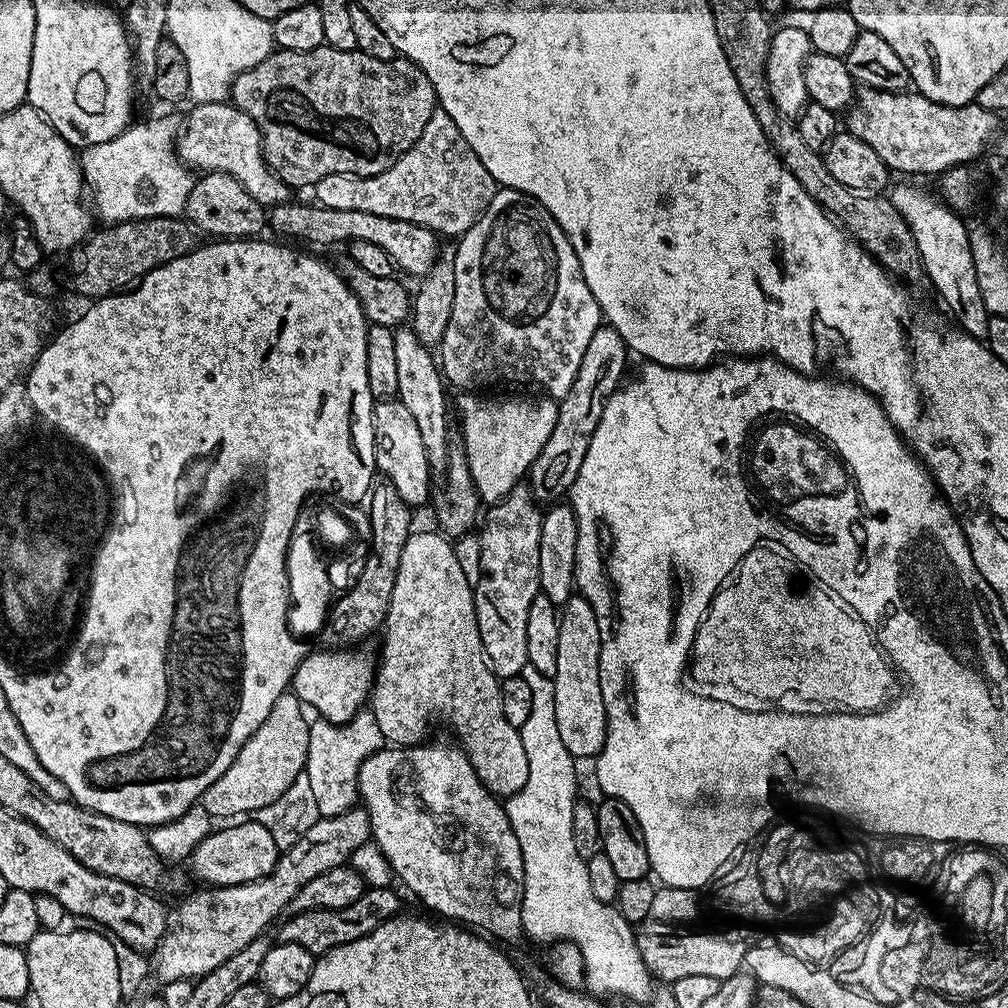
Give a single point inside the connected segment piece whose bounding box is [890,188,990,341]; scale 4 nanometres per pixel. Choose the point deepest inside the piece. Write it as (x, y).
(943, 244)

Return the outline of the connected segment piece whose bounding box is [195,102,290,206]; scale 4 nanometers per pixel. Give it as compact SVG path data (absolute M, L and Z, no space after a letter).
M231 102L197 104L195 108L200 114L200 120L204 122L206 116L202 118L202 114L206 112L202 110L208 110L208 172L225 172L230 174L230 178L238 178L238 182L246 186L247 192L265 206L289 203L290 189L287 184L282 183L280 177L272 173L266 162L260 131L250 114L238 110Z

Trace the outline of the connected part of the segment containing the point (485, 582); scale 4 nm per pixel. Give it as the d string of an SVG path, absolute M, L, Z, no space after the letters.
M521 482L510 490L510 494L506 494L497 504L487 509L482 520L482 527L478 532L481 540L481 562L480 577L474 583L476 621L484 652L488 656L488 663L500 678L521 675L528 664L526 622L530 615L530 602L534 602L534 598L540 595L538 542L542 542L543 521L544 512L536 497L533 496L531 487Z

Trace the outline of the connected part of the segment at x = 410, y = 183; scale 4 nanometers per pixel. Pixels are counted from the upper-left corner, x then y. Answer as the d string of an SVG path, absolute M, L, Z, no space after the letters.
M438 110L432 115L430 122L426 122L426 130L422 130L422 138L418 138L418 142L414 142L414 146L410 150L406 150L406 154L402 154L402 158L398 158L398 162L394 162L394 166L390 166L390 170L377 176L326 174L326 178L322 178L314 186L314 193L316 192L314 200L315 203L326 206L330 210L367 210L369 214L382 214L386 218L398 218L402 222L414 222L418 226L426 226L431 232L439 234L441 237L448 236L444 238L459 238L466 230L470 230L470 226L474 226L474 222L478 222L478 218L486 210L486 206L490 206L497 191L496 179L492 177L490 170L486 170L486 166L482 166L482 158L478 158L478 154L474 154L470 142L466 142L466 138L462 138L462 130L458 130L458 126L454 126L454 118L450 118L450 114L446 114L443 110Z

